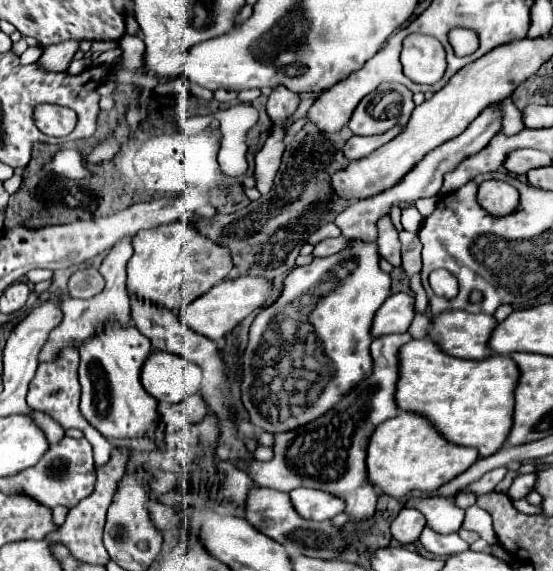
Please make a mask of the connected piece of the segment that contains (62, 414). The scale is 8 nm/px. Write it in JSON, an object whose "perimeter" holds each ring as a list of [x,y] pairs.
{"perimeter":[[[77,348],[65,349],[65,354],[61,354],[61,358],[57,358],[57,362],[49,362],[45,366],[37,368],[35,378],[29,384],[29,394],[27,394],[27,404],[35,410],[47,412],[53,420],[57,420],[65,430],[69,428],[79,428],[85,438],[91,442],[93,452],[95,452],[95,466],[103,466],[109,462],[111,452],[115,450],[115,444],[109,444],[97,430],[93,430],[93,426],[89,426],[89,422],[85,422],[81,410],[79,410],[79,398],[81,398],[81,386],[79,386],[78,378],[79,368],[79,352]]]}

